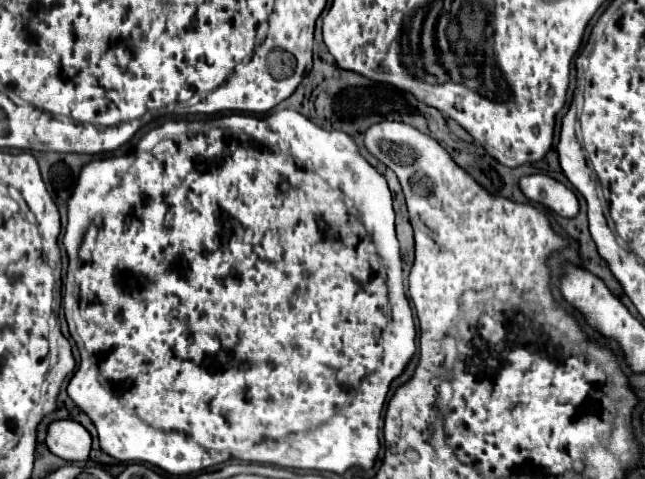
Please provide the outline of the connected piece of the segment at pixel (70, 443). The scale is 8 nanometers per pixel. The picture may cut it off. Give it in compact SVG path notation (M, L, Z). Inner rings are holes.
M73 419L53 421L45 439L49 451L65 461L85 461L91 451L89 431Z

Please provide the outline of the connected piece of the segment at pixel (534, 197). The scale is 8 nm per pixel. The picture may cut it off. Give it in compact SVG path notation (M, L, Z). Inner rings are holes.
M527 175L519 181L521 191L535 203L541 203L561 217L575 217L579 213L579 201L571 189L549 175Z

